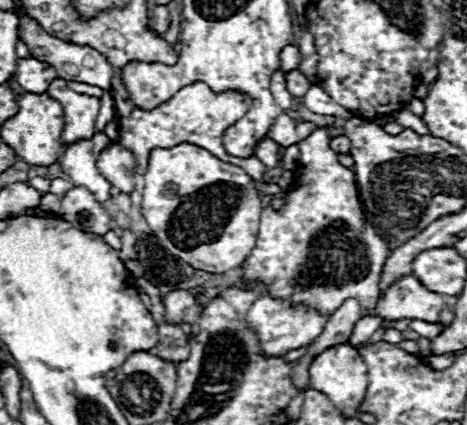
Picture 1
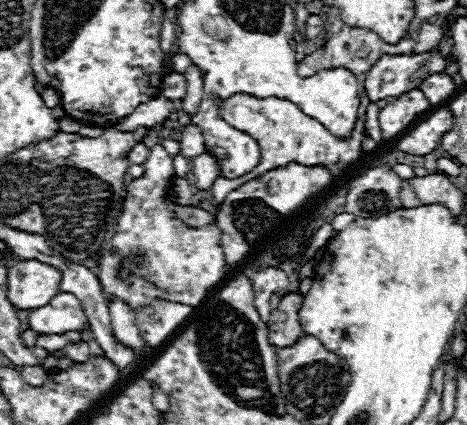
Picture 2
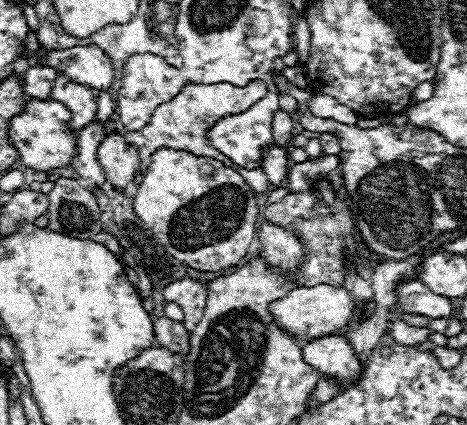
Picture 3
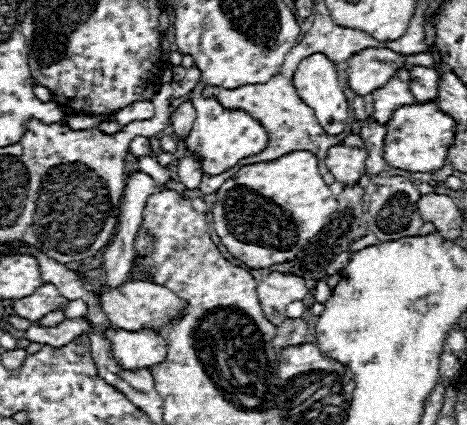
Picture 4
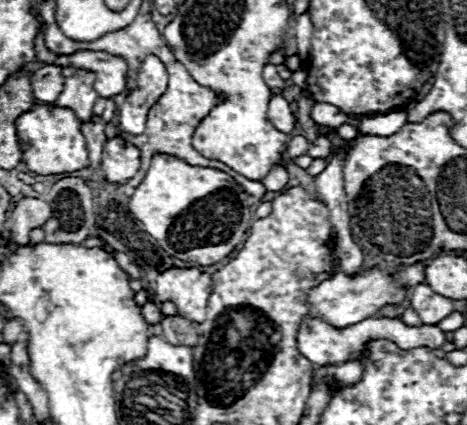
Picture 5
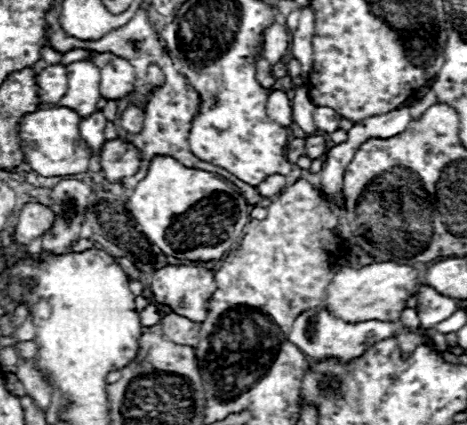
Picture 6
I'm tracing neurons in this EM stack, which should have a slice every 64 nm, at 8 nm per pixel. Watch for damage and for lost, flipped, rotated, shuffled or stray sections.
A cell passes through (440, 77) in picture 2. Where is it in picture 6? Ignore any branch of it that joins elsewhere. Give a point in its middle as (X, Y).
(53, 83)

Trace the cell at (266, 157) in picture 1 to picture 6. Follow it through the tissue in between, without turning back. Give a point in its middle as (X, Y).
(271, 187)

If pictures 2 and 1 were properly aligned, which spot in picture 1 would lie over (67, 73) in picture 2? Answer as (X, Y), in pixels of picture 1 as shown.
(404, 67)

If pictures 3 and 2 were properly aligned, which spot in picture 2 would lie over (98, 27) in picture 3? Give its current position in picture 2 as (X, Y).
(377, 38)

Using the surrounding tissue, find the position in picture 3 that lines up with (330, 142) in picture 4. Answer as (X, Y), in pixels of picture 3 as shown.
(136, 142)

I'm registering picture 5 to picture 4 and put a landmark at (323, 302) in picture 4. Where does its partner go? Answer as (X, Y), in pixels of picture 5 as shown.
(143, 302)

